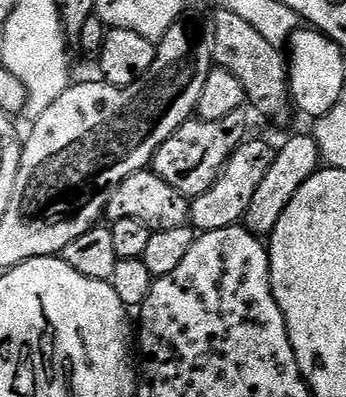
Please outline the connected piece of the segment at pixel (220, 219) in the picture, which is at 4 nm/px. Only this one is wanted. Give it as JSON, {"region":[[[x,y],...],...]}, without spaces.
{"region":[[[245,139],[230,155],[230,159],[224,164],[224,170],[220,173],[220,178],[201,197],[195,198],[190,205],[190,225],[191,228],[200,233],[218,231],[222,227],[241,224],[250,207],[250,202],[254,200],[254,194],[258,192],[258,186],[262,179],[266,179],[266,171],[270,171],[272,158],[274,156],[273,146],[268,146],[264,141],[252,141]]]}

